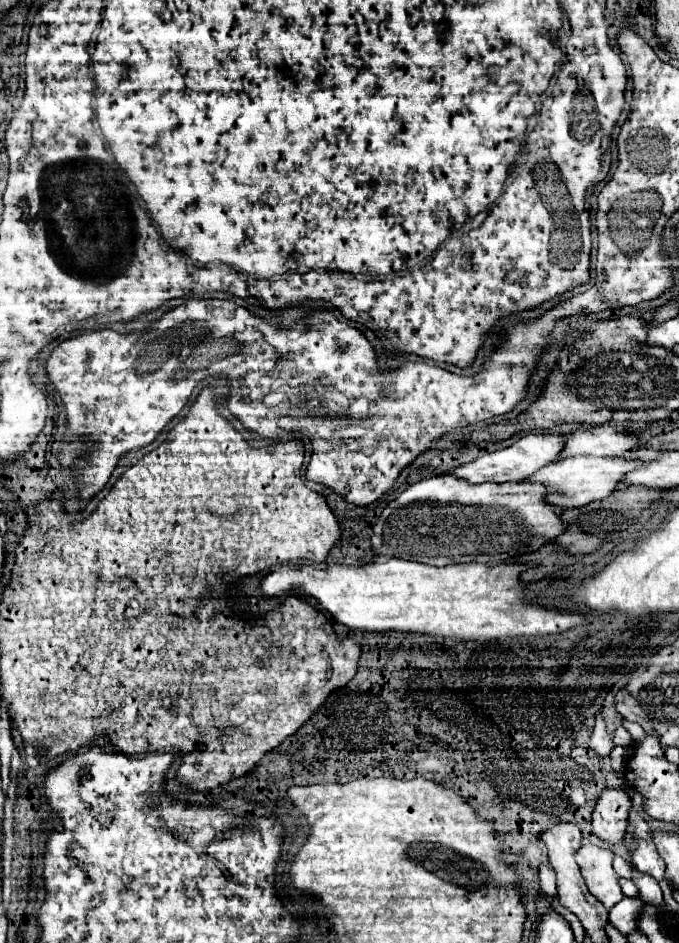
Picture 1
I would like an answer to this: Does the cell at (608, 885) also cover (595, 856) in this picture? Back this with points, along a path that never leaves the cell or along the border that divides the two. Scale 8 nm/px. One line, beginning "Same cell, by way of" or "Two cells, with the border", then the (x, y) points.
Same cell, by way of (602, 871)

